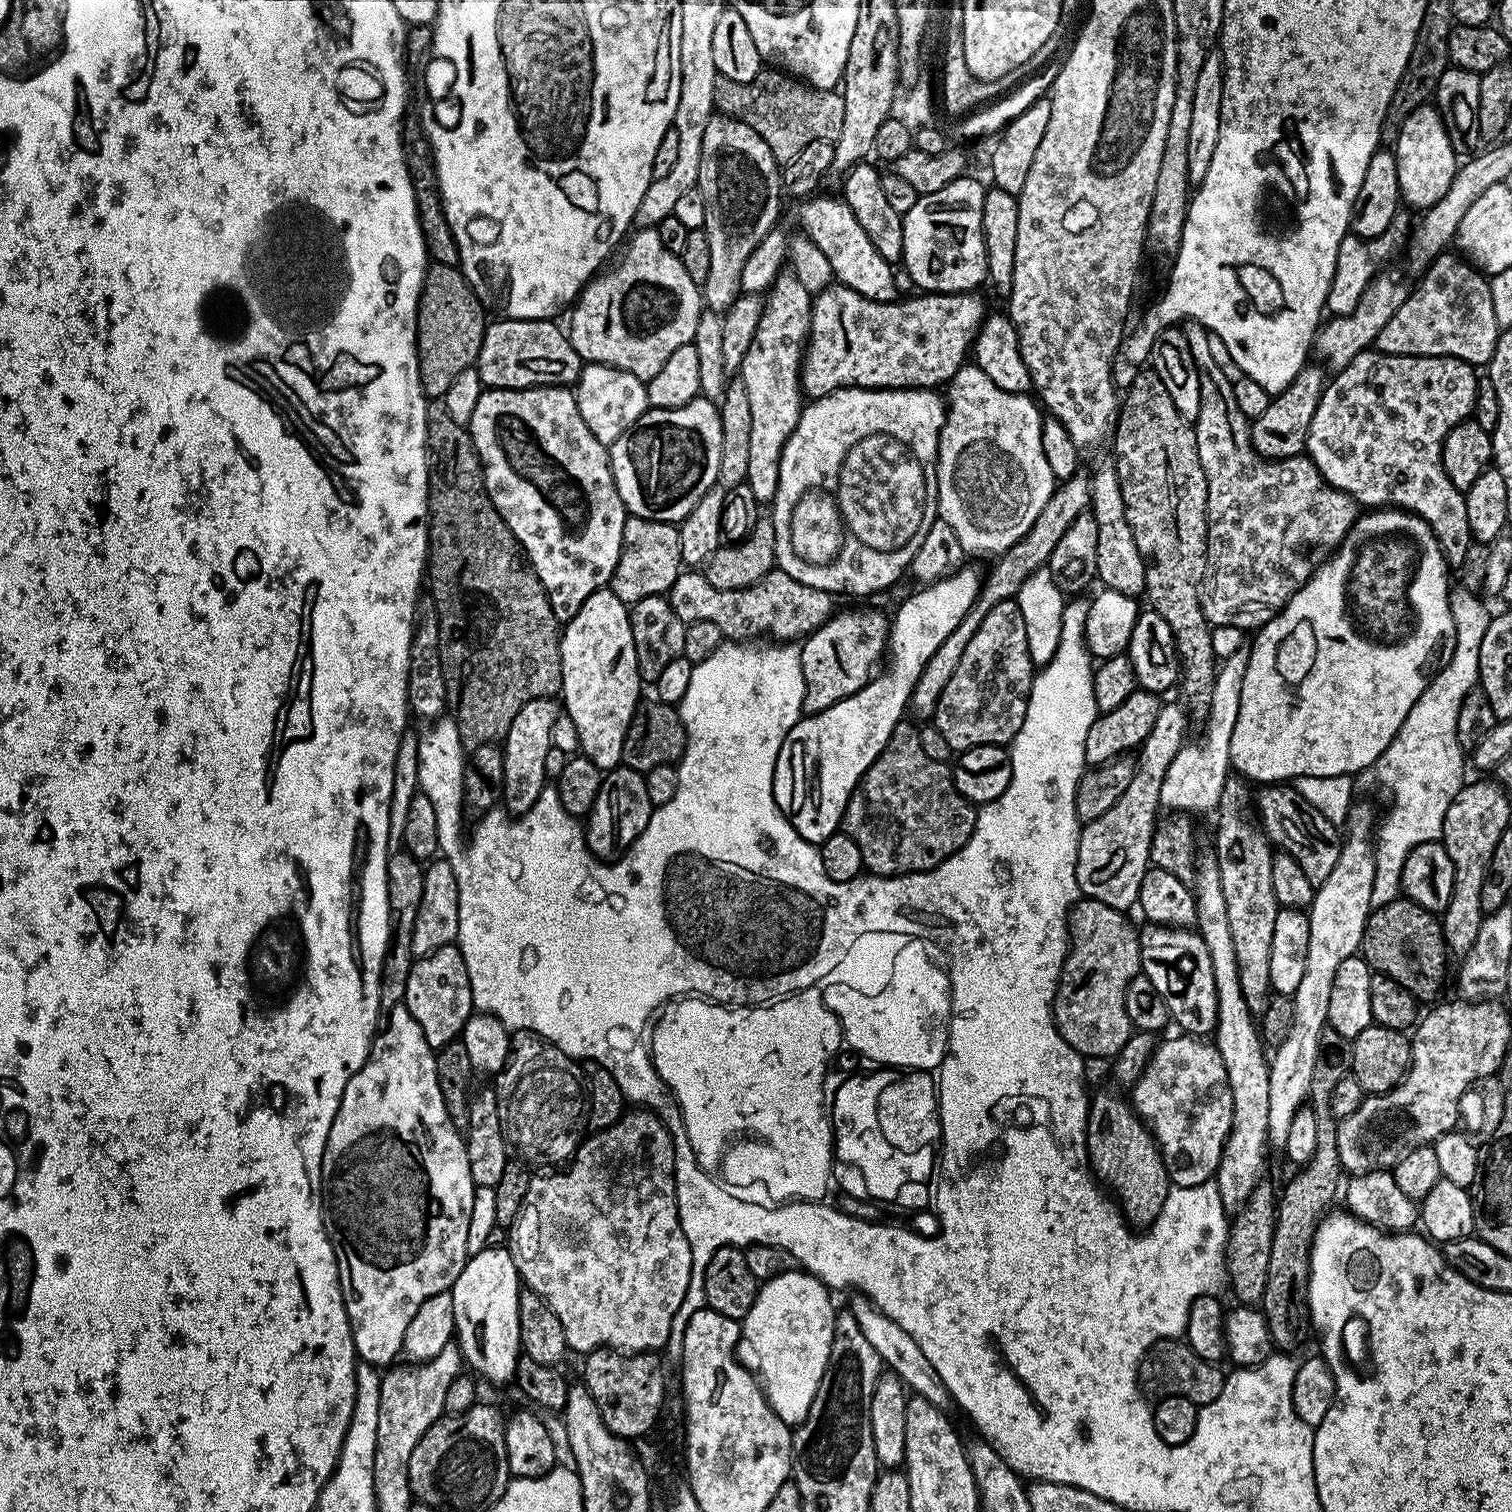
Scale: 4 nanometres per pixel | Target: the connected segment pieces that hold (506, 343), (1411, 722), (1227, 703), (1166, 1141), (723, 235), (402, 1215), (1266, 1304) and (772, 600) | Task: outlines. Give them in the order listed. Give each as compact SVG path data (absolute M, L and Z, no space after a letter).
M496 318L485 327L484 337L482 338L482 346L478 350L478 358L476 359L474 367L480 375L480 380L485 389L490 388L543 388L545 386L572 386L580 379L580 370L582 361L580 355L574 350L574 346L568 341L565 329L560 328L555 323L555 319L549 318L547 320L510 320L507 318Z
M1463 586L1451 589L1448 601L1452 607L1452 617L1456 623L1456 645L1452 648L1452 654L1446 663L1437 671L1428 683L1428 689L1414 702L1410 714L1406 714L1406 722L1398 730L1398 734L1386 746L1386 750L1376 759L1372 765L1371 775L1376 775L1376 780L1384 788L1392 791L1392 809L1384 821L1379 821L1374 832L1374 890L1372 891L1373 905L1389 904L1401 895L1400 879L1402 878L1402 866L1406 862L1406 854L1414 850L1427 840L1440 840L1444 835L1444 819L1450 802L1458 794L1458 790L1465 783L1464 756L1465 749L1458 742L1458 710L1462 710L1462 698L1470 694L1470 690L1477 687L1480 679L1480 647L1482 646L1482 634L1486 634L1490 612L1484 609L1484 604L1479 600L1477 593L1471 588Z
M1243 646L1236 653L1224 658L1219 665L1208 718L1203 725L1204 741L1201 744L1185 743L1178 754L1174 754L1174 762L1170 762L1170 770L1166 770L1166 778L1162 782L1161 809L1185 814L1208 812L1211 808L1212 811L1219 809L1222 790L1230 779L1230 738L1234 734L1234 722L1238 722L1242 678L1246 678L1248 653L1249 649Z
M1176 1034L1173 1040L1161 1039L1130 1094L1130 1103L1137 1116L1147 1124L1156 1145L1160 1147L1169 1181L1178 1188L1193 1188L1209 1183L1218 1170L1234 1114L1234 1098L1230 1094L1226 1066L1215 1043L1187 1034Z
M714 114L710 122L706 122L706 130L702 133L702 158L698 162L696 187L700 189L702 202L706 202L706 222L702 235L708 239L706 266L710 270L710 275L702 281L702 300L713 312L723 314L741 295L740 279L746 258L750 258L758 242L762 242L762 238L777 227L782 197L782 168L776 163L774 154L770 154L770 146L766 146L766 142L762 142L762 138L750 130L746 122L732 116Z
M402 1002L398 1006L387 1009L386 1019L377 1031L368 1051L364 1065L354 1073L350 1082L346 1082L346 1090L342 1094L342 1102L338 1106L338 1114L330 1126L330 1134L326 1138L324 1157L320 1167L320 1199L324 1213L324 1228L332 1243L338 1266L338 1278L342 1298L346 1306L346 1314L352 1331L352 1341L356 1347L356 1355L363 1363L377 1366L388 1366L397 1355L401 1355L406 1338L406 1326L410 1326L410 1318L418 1311L418 1306L426 1302L426 1298L434 1298L434 1294L442 1294L451 1289L452 1283L462 1274L464 1264L468 1261L466 1238L470 1235L470 1210L474 1210L474 1194L477 1186L470 1174L470 1158L468 1146L461 1129L454 1126L450 1114L446 1114L446 1102L442 1098L442 1090L438 1086L438 1070L436 1069L436 1052L426 1042L426 1034L422 1034L422 1026L414 1022L414 1014Z
M1325 1026L1318 1038L1318 1054L1314 1057L1314 1075L1310 1078L1310 1107L1314 1114L1314 1122L1318 1122L1318 1139L1314 1145L1314 1154L1299 1169L1300 1172L1284 1188L1284 1193L1279 1193L1278 1207L1274 1212L1272 1226L1272 1245L1270 1246L1270 1266L1266 1274L1266 1290L1262 1301L1262 1311L1268 1319L1268 1329L1273 1345L1280 1351L1292 1352L1298 1349L1310 1336L1310 1317L1308 1314L1308 1275L1310 1274L1310 1254L1312 1253L1312 1239L1317 1226L1329 1211L1332 1199L1337 1199L1342 1188L1340 1176L1342 1169L1338 1158L1338 1146L1336 1145L1336 1116L1330 1110L1330 1094L1334 1094L1338 1082L1352 1071L1352 1042L1351 1039L1338 1034L1336 1030Z
M779 566L767 572L754 586L746 586L742 590L718 590L718 586L710 586L710 582L706 582L703 571L684 570L674 582L674 586L670 586L666 595L674 614L682 618L685 626L694 622L714 622L714 626L718 626L718 630L722 630L724 637L732 642L752 642L757 639L755 636L764 636L767 632L772 635L769 637L773 641L796 642L811 636L834 614L833 593L823 592L814 586L806 586L790 578L790 574L783 572Z

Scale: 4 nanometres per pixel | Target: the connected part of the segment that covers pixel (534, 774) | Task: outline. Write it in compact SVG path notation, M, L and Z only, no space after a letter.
M534 698L514 714L514 722L510 722L510 730L502 738L504 749L504 795L502 804L513 817L522 816L538 802L542 790L546 786L546 753L552 746L552 727L562 708L555 699Z

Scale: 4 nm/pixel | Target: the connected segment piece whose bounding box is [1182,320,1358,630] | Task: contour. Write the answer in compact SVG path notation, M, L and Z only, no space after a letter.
M1185 320L1182 324L1182 331L1186 342L1190 346L1190 354L1194 354L1194 362L1198 366L1198 378L1200 379L1200 409L1198 418L1194 422L1196 429L1196 441L1198 442L1198 458L1202 462L1202 470L1206 474L1208 483L1208 566L1206 579L1202 585L1200 601L1202 602L1202 614L1206 614L1208 623L1213 626L1234 626L1243 630L1259 630L1266 622L1275 618L1276 613L1282 611L1286 602L1295 594L1305 582L1320 569L1321 564L1333 555L1335 549L1339 548L1345 536L1348 535L1352 525L1356 522L1358 515L1357 501L1353 500L1347 492L1340 492L1334 486L1330 486L1322 478L1318 466L1308 459L1307 455L1291 456L1285 460L1266 460L1252 449L1252 429L1250 421L1238 410L1238 402L1234 402L1234 390L1232 381L1222 374L1222 366L1214 362L1214 354L1210 350L1210 333L1198 322Z

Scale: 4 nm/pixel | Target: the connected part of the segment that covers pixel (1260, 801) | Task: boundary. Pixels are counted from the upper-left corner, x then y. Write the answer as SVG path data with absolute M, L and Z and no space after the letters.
M1277 782L1271 786L1264 786L1254 796L1254 808L1258 813L1258 823L1263 828L1269 840L1279 851L1290 854L1298 866L1306 873L1306 878L1314 886L1326 882L1330 873L1338 862L1338 854L1342 843L1342 832L1337 825L1325 818L1319 810L1314 810L1302 794L1298 794L1295 787L1285 786Z

